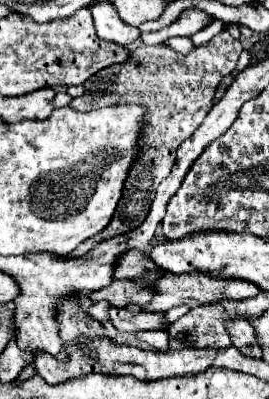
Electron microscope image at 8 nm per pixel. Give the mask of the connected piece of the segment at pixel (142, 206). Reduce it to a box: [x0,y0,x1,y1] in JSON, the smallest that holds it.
[67,31,241,259]

